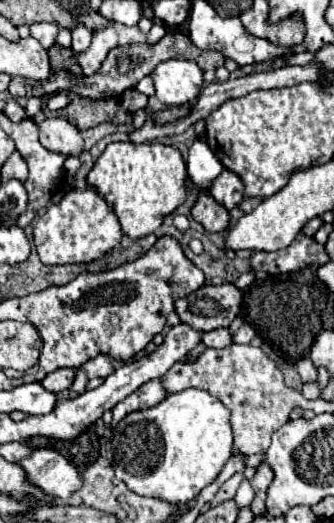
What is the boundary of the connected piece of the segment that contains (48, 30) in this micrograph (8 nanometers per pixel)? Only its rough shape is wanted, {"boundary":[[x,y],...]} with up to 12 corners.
{"boundary":[[33,23],[31,35],[49,49],[57,37],[55,23]]}

